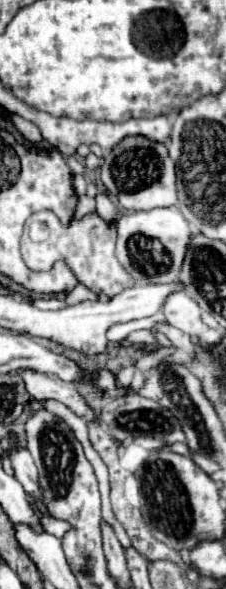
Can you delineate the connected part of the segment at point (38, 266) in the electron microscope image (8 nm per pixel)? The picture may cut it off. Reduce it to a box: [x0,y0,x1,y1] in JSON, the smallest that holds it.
[21,211,133,297]

